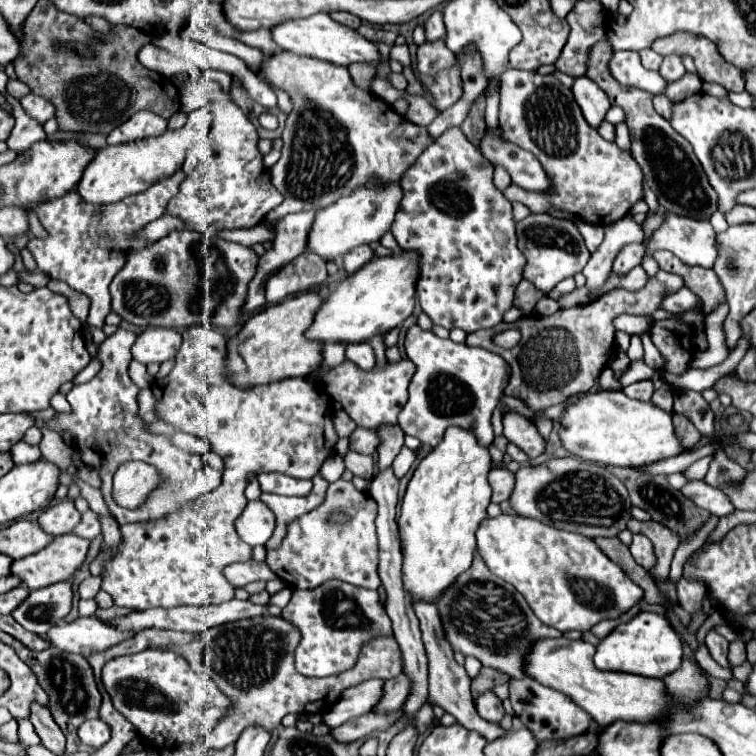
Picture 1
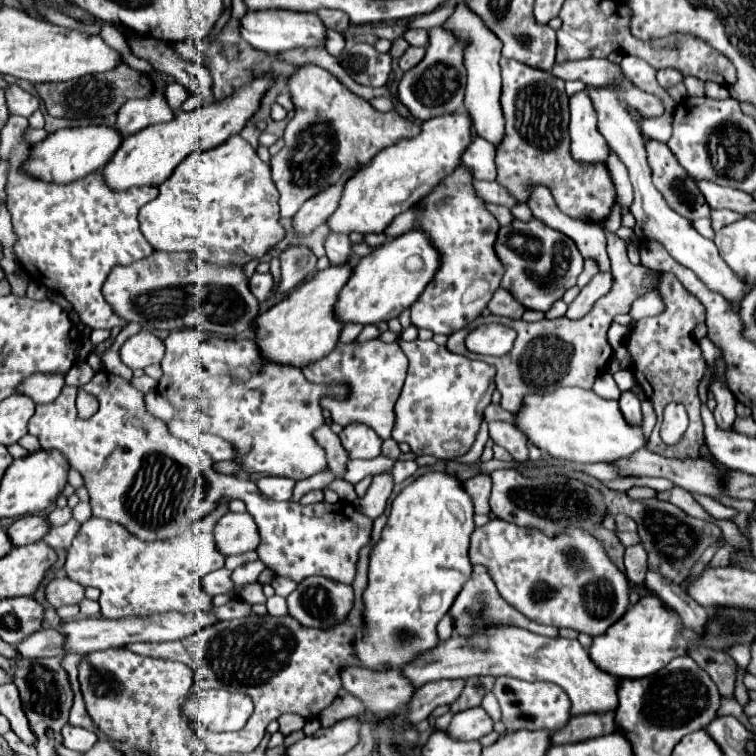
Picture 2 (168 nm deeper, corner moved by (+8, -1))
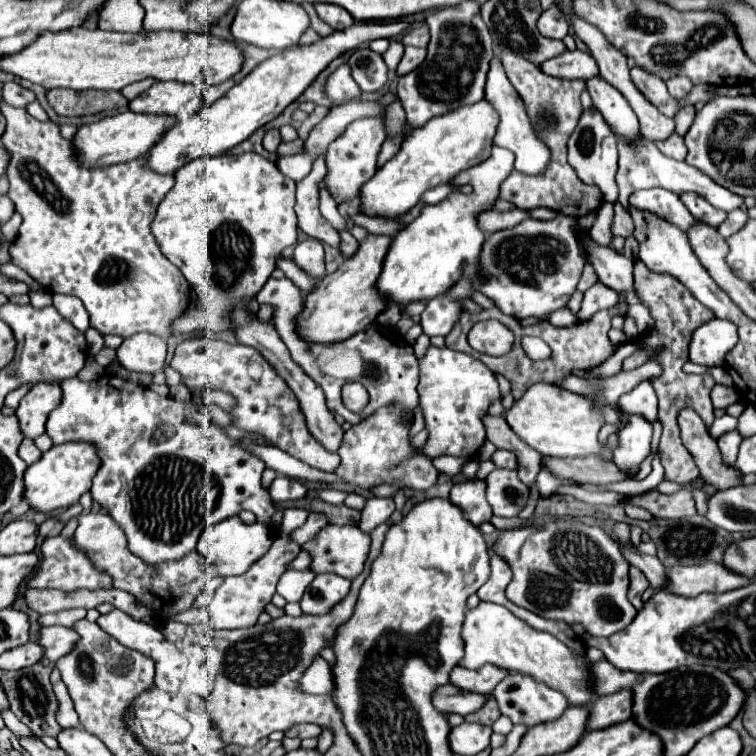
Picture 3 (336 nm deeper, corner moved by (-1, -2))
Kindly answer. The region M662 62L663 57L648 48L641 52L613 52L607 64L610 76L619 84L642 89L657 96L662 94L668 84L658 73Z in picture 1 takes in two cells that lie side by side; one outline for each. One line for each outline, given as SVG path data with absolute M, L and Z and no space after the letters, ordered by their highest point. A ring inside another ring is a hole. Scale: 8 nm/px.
M652 48L644 49L639 52L640 61L643 64L643 68L650 71L659 71L660 65L663 62L663 57L654 53Z
M613 52L607 64L610 76L619 84L645 90L654 96L662 94L662 90L665 90L668 84L658 71L643 68L639 52Z

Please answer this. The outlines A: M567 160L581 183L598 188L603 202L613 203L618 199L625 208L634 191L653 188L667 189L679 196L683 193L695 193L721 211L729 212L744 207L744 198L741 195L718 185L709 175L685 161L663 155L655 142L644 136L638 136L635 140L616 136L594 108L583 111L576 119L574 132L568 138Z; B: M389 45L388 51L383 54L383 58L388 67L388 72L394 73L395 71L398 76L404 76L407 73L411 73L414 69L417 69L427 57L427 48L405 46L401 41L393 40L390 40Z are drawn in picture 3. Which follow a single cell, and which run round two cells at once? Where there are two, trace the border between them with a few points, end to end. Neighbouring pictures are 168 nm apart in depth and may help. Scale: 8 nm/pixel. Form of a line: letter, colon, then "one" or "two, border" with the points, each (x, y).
A: two, border (617, 136), (618, 161), (614, 180), (617, 184), (618, 198)
B: two, border (405, 46), (401, 59), (395, 71)

